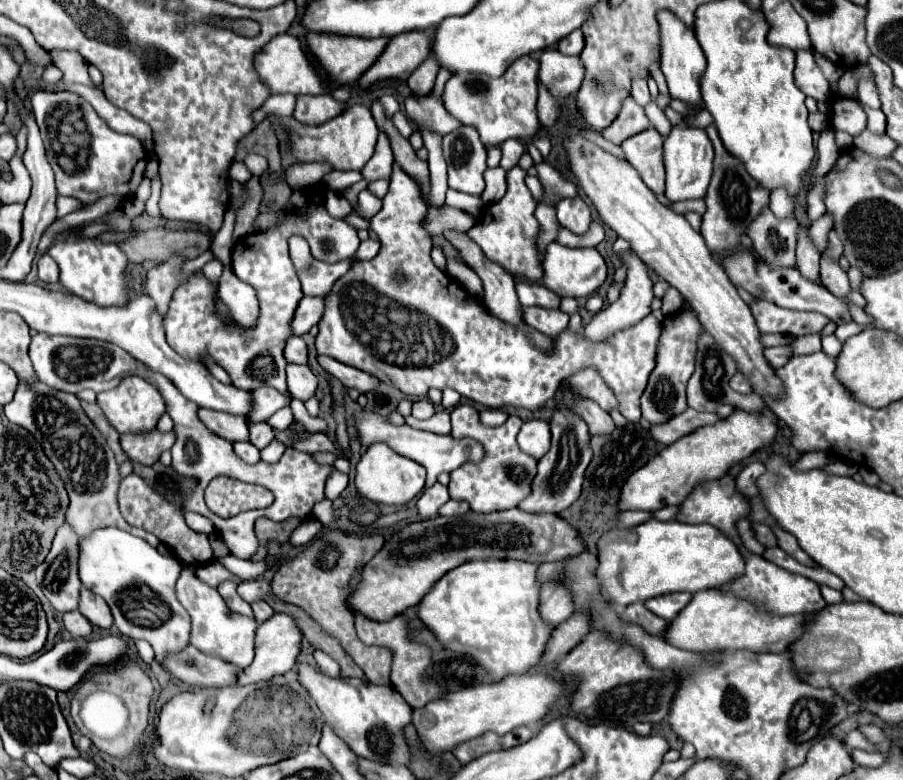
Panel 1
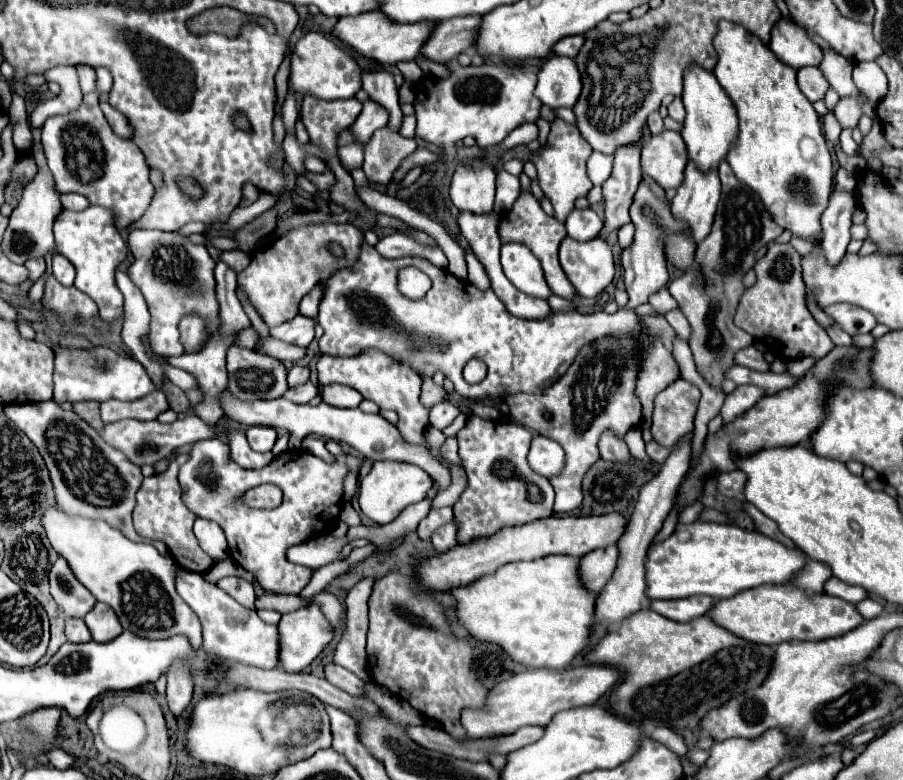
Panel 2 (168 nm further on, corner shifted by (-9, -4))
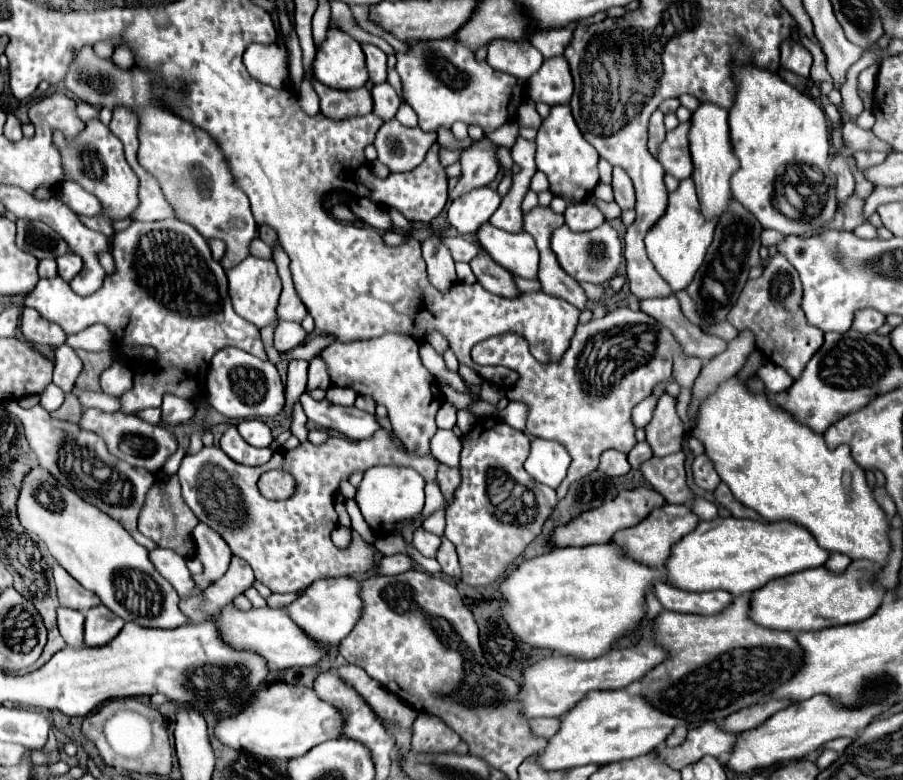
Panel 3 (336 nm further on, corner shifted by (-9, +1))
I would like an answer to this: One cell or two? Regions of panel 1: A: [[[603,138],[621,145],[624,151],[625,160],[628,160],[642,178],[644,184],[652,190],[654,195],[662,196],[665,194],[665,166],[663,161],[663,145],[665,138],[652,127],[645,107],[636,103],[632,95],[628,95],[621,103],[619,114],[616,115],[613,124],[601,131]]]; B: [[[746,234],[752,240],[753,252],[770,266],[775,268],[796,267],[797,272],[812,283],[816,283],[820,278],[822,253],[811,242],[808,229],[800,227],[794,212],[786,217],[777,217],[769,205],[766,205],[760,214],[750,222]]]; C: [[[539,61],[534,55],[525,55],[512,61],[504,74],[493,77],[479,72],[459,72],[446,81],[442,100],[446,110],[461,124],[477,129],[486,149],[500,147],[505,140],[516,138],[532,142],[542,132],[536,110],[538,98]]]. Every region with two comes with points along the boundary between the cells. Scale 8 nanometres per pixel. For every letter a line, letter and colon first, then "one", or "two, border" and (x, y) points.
A: two, border (651, 127), (647, 127), (628, 137), (621, 145)
B: two, border (799, 226), (796, 232), (796, 266)
C: one

